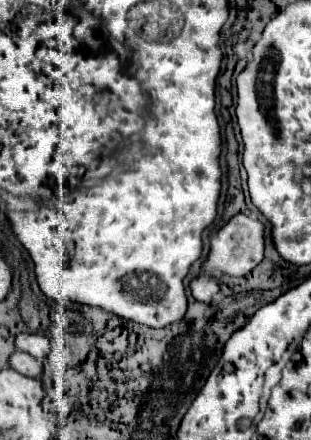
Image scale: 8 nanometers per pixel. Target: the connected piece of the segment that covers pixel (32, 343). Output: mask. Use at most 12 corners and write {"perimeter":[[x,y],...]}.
{"perimeter":[[34,334],[16,336],[16,348],[34,358],[50,356],[52,338]]}

